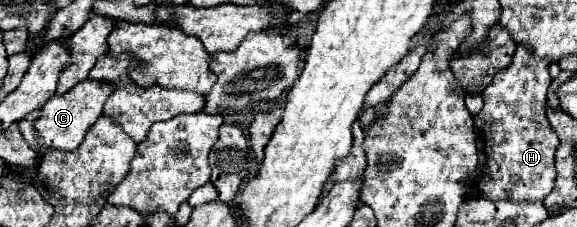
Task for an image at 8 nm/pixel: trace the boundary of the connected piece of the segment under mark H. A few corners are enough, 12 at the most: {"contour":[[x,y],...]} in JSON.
{"contour":[[517,45],[475,115],[477,189],[545,199],[551,59]]}

